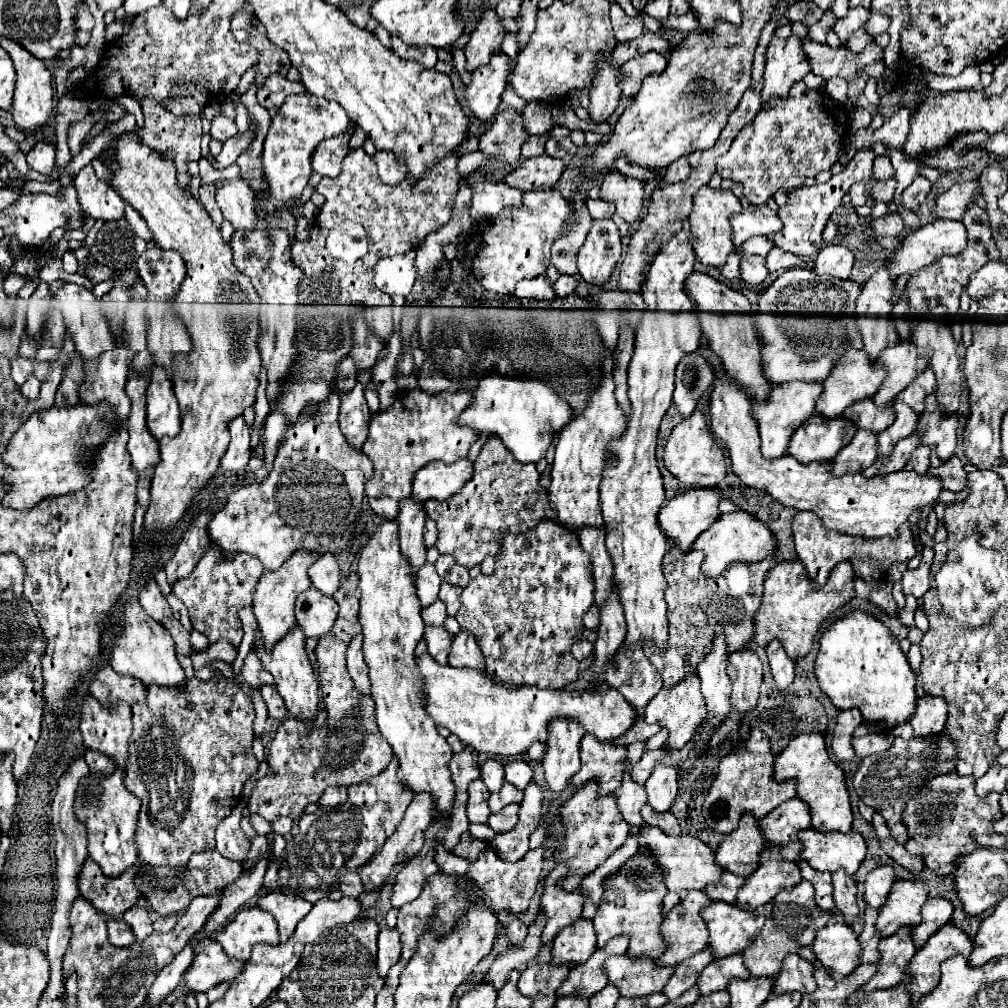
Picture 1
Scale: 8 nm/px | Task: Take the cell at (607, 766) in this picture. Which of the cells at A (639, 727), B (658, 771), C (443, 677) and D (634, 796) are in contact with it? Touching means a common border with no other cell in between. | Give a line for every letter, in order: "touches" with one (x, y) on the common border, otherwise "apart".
A: touches (618, 745)
B: apart
C: touches (596, 738)
D: touches (622, 780)

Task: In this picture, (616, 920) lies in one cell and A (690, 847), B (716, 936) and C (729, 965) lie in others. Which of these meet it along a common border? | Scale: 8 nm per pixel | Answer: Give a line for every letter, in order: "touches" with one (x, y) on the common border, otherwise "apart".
A: touches (661, 873)
B: apart
C: apart

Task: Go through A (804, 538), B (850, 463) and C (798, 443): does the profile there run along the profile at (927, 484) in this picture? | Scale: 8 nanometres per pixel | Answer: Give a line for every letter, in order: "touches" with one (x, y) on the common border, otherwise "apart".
A: touches (849, 534)
B: touches (841, 476)
C: touches (807, 463)

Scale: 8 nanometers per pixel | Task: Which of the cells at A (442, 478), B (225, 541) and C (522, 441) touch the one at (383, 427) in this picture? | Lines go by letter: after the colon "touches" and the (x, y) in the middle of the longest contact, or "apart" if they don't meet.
A: touches (428, 463)
B: touches (372, 470)
C: touches (461, 413)

